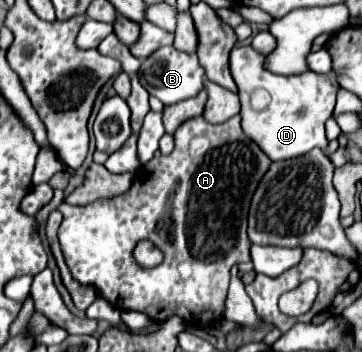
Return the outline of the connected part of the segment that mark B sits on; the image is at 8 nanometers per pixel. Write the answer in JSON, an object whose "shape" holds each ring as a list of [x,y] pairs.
{"shape":[[[164,46],[142,62],[140,82],[150,96],[156,96],[162,104],[170,106],[196,96],[204,88],[204,68],[200,66],[196,54],[180,52],[174,46]]]}

